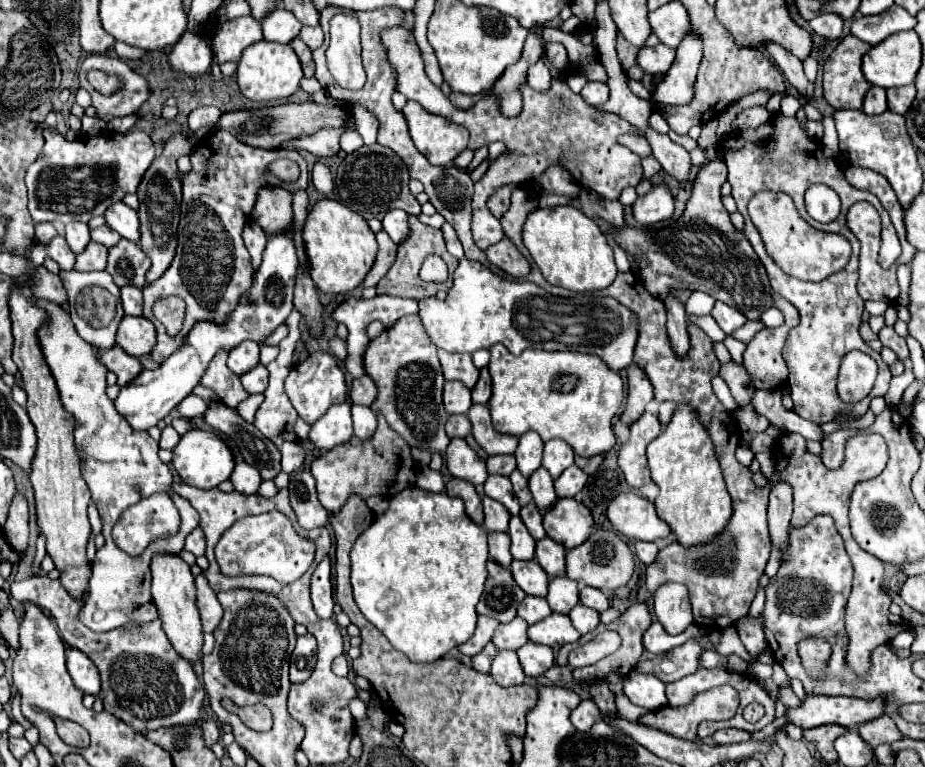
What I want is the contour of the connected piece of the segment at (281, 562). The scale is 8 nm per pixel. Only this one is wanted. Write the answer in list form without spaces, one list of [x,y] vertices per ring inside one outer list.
[[[269,511],[235,521],[219,539],[215,547],[217,565],[223,575],[266,575],[283,584],[299,579],[315,559],[315,545],[311,539],[301,537],[287,515],[281,511]]]

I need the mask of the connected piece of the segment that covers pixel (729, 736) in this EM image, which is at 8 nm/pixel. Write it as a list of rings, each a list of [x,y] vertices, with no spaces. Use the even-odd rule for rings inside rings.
[[[721,729],[717,733],[713,733],[713,739],[717,743],[743,743],[747,739],[751,739],[751,733],[747,731],[741,731],[741,729]]]

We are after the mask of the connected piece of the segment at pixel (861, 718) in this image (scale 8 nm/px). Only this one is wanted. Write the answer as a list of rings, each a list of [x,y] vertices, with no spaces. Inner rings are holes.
[[[809,695],[807,701],[797,709],[789,709],[789,721],[795,725],[819,727],[827,723],[837,723],[843,727],[857,727],[861,723],[873,721],[885,715],[887,701],[885,697],[875,699],[855,699],[855,697],[825,697],[825,695]]]

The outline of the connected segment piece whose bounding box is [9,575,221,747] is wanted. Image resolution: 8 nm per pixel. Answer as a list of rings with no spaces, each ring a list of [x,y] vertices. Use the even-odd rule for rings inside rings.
[[[35,575],[19,583],[13,581],[9,591],[17,601],[35,601],[49,611],[63,641],[69,647],[83,651],[95,663],[101,675],[99,699],[103,701],[107,713],[119,717],[135,731],[205,721],[203,735],[207,745],[211,747],[215,741],[219,741],[221,731],[217,721],[203,711],[203,685],[199,683],[189,661],[183,661],[183,657],[179,657],[179,653],[173,649],[159,619],[145,625],[133,623],[107,633],[93,633],[91,629],[79,625],[77,619],[81,605],[87,601],[87,591],[83,599],[75,599],[59,581],[53,581],[47,575]]]

